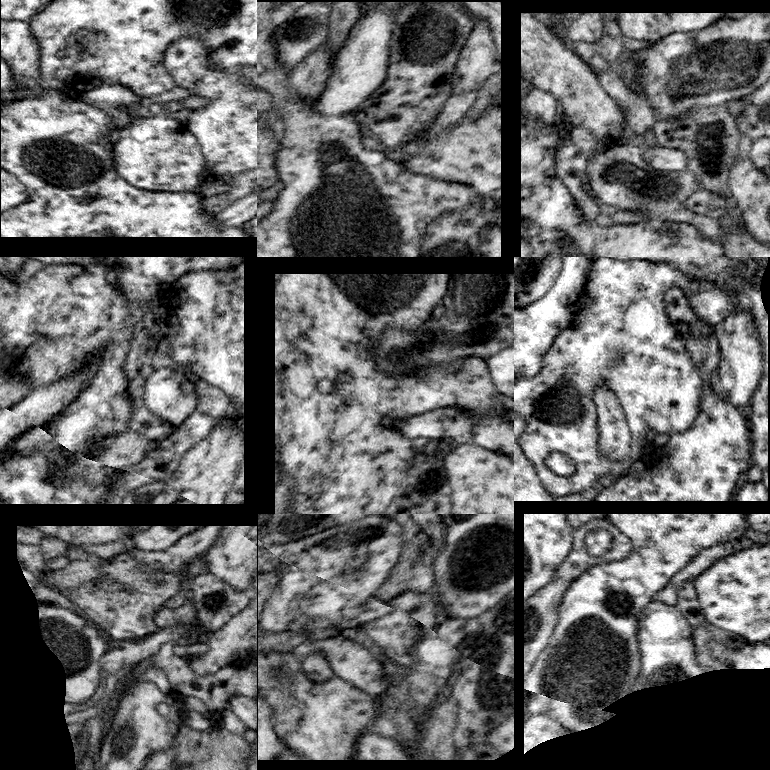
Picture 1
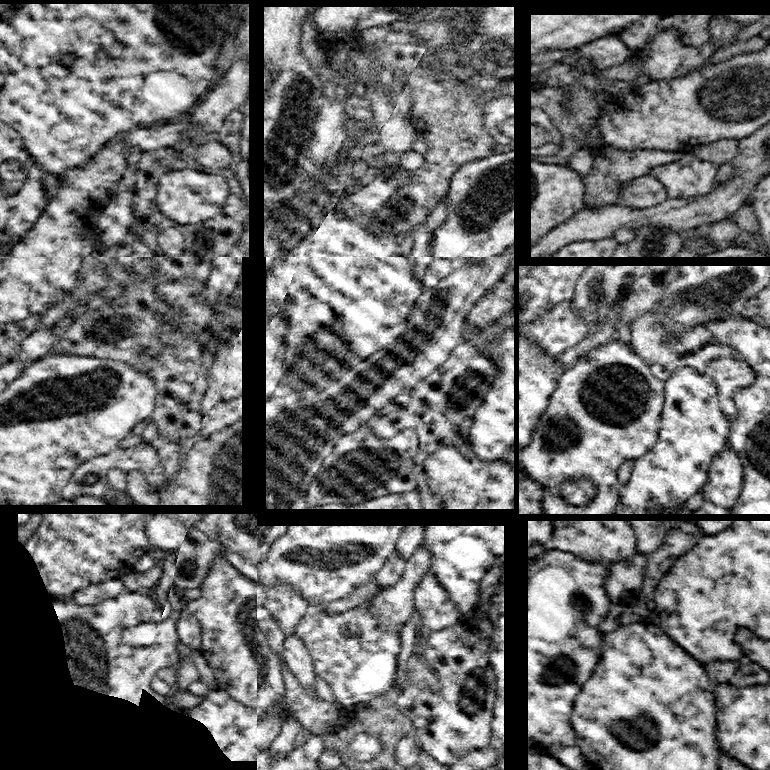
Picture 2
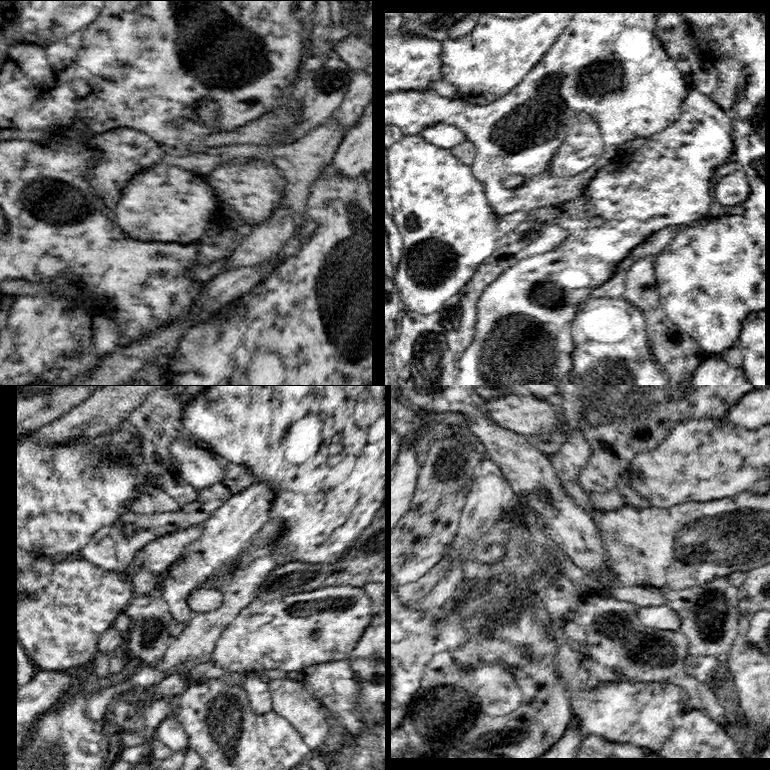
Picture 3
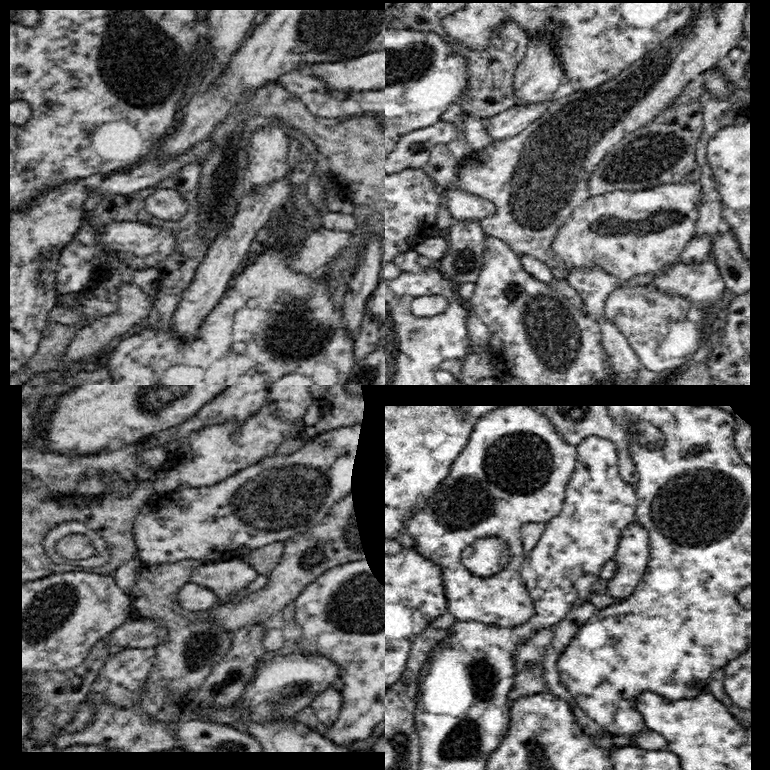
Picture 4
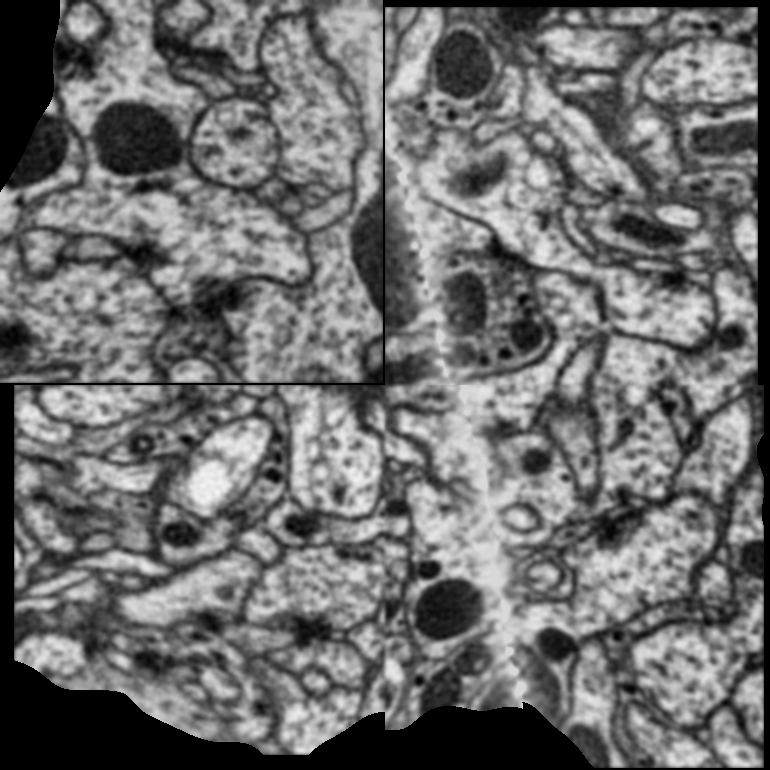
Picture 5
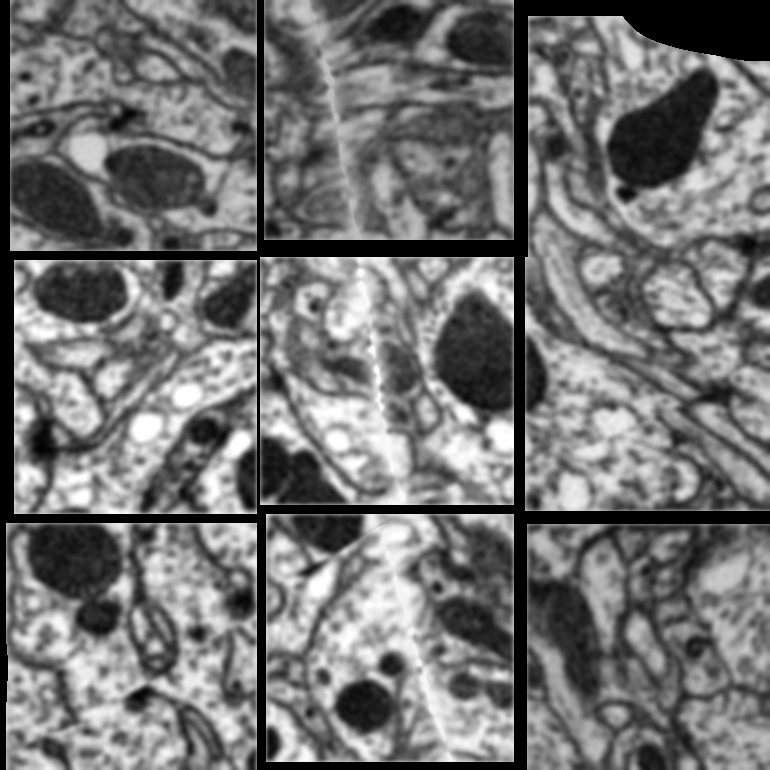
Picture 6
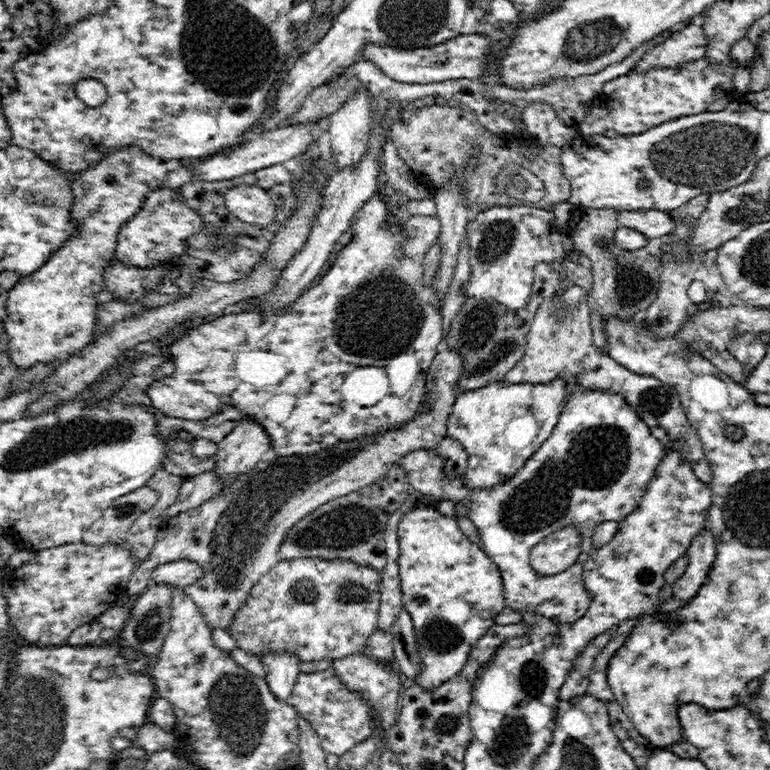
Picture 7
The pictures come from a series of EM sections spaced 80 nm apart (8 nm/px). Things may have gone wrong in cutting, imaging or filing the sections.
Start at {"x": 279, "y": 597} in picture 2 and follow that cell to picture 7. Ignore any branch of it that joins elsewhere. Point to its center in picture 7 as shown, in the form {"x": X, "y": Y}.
{"x": 281, "y": 672}

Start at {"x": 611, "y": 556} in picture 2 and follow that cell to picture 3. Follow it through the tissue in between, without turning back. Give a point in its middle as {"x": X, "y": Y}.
{"x": 606, "y": 64}

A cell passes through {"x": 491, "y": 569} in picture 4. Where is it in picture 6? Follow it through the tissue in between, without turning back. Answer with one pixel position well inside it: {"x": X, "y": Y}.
{"x": 285, "y": 566}

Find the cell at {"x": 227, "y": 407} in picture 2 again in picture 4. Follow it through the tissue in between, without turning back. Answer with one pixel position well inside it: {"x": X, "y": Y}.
{"x": 508, "y": 123}

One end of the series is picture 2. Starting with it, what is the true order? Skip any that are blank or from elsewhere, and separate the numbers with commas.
2, 4, 7, 6, 3, 1, 5

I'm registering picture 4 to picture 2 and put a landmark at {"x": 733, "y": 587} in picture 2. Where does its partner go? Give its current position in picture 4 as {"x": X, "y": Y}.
{"x": 634, "y": 655}

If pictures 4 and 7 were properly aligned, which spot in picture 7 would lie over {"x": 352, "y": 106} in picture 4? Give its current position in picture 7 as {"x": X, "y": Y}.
{"x": 421, "y": 96}

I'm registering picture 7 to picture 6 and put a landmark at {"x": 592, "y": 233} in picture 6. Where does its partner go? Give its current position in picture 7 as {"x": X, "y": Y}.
{"x": 272, "y": 153}

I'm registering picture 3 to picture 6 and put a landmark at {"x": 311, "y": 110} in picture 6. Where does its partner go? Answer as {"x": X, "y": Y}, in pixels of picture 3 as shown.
{"x": 550, "y": 450}

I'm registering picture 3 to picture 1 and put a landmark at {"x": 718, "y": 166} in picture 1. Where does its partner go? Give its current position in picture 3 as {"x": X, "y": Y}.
{"x": 717, "y": 629}

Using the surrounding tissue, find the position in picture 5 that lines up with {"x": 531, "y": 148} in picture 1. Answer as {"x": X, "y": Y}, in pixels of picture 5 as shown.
{"x": 525, "y": 188}

